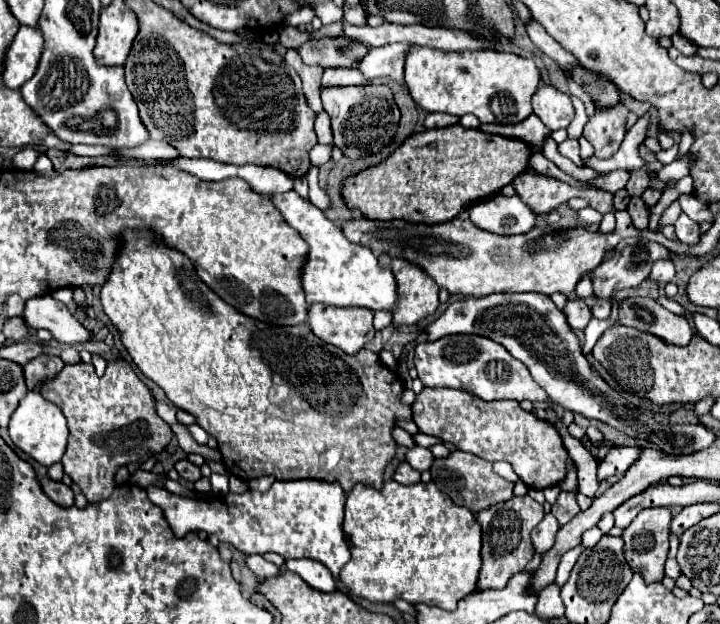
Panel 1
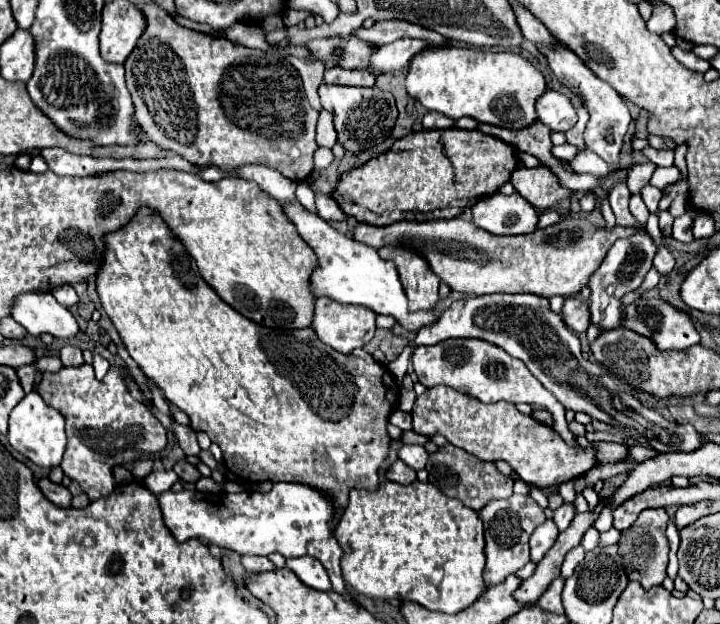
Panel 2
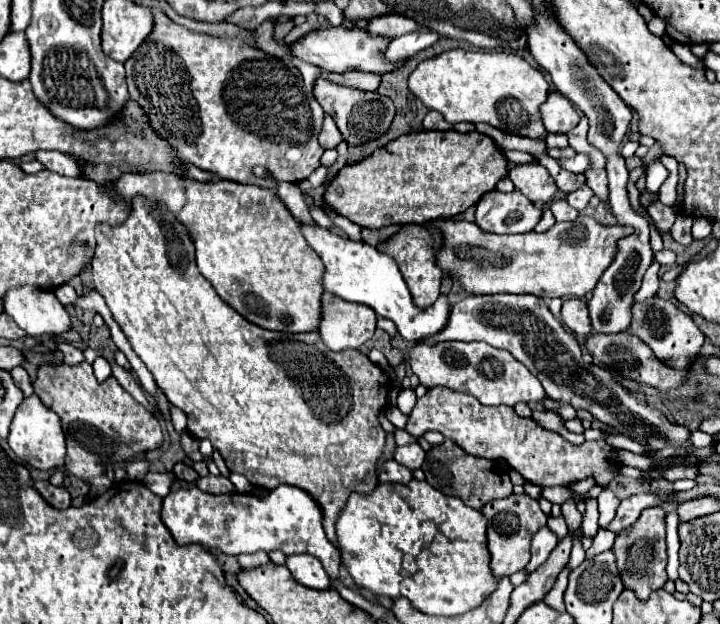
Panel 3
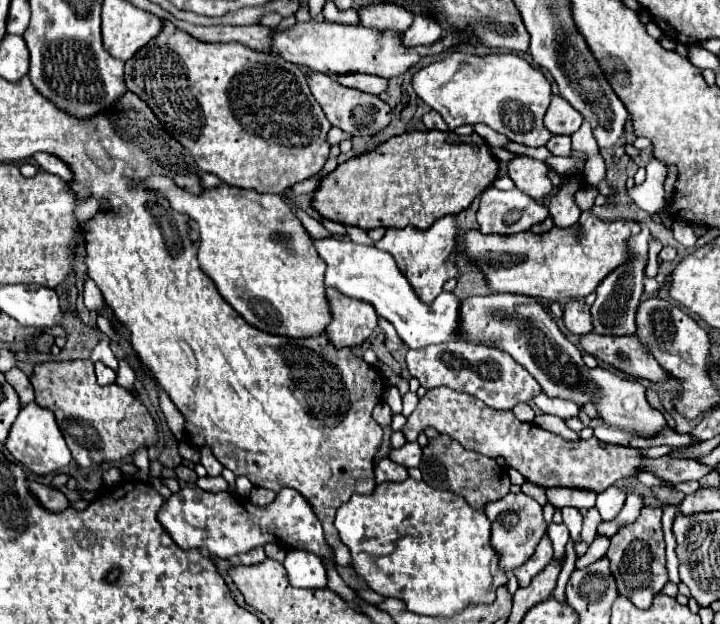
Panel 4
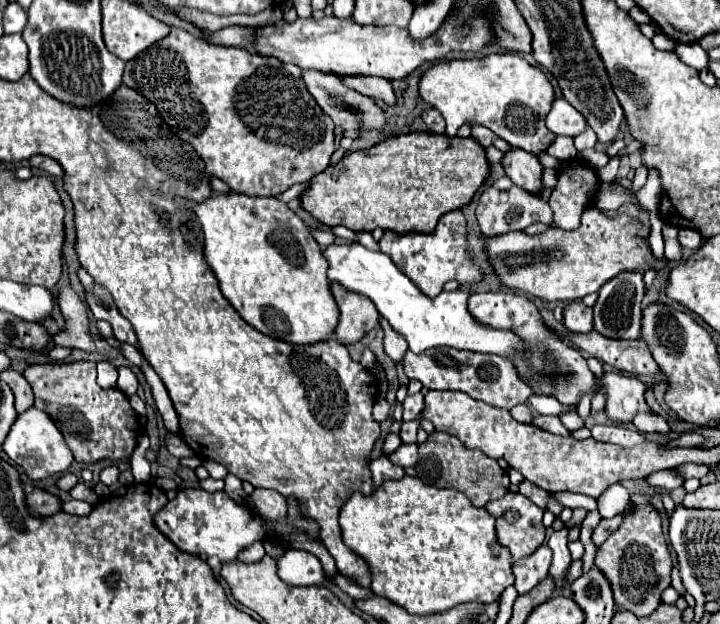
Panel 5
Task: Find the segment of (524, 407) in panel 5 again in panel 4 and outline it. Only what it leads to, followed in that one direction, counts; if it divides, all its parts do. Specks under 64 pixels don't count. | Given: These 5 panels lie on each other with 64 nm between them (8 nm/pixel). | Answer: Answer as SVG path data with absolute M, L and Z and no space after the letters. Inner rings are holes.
M516 404L512 408L512 412L520 422L532 422L534 420L534 410L528 404Z

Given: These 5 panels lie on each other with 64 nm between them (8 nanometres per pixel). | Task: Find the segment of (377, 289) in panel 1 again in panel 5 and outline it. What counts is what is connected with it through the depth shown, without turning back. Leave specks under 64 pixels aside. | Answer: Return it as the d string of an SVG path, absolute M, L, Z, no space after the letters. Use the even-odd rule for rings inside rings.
M358 242L356 244L332 244L324 250L324 256L330 262L330 270L328 270L330 282L340 282L346 290L368 296L378 308L380 316L386 318L396 332L406 336L412 352L420 354L428 348L450 346L458 350L504 356L514 362L520 380L528 382L534 394L552 396L554 380L530 366L530 350L522 342L522 338L514 334L512 330L496 330L496 328L484 326L470 314L468 310L468 298L472 294L470 290L456 288L452 292L440 292L436 298L428 298L426 294L418 290L418 286L406 274L402 274L396 268L390 256L386 256L384 252L366 250Z

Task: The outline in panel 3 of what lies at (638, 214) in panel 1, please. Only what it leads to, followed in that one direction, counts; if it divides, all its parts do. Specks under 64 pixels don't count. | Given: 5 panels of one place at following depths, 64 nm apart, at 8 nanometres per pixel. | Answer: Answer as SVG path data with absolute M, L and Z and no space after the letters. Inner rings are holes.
M629 180L627 183L627 190L632 209L635 212L638 212L640 216L642 216L642 214L647 214L647 210L640 204L639 201L640 192L631 180Z

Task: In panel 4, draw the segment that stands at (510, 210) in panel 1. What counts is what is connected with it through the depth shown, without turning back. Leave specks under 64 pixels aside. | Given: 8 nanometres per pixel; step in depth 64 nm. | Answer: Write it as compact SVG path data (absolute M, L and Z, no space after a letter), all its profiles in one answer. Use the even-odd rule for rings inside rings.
M488 188L480 196L476 218L482 234L516 234L530 230L532 224L544 222L548 218L548 208L518 188L508 192Z

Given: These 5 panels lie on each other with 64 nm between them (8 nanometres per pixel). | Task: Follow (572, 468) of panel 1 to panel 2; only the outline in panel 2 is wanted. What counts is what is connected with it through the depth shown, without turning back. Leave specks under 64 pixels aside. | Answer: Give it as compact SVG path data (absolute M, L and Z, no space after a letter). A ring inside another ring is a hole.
M569 480L559 485L559 493L563 498L564 503L573 504L576 499L576 492L574 490L574 480Z

